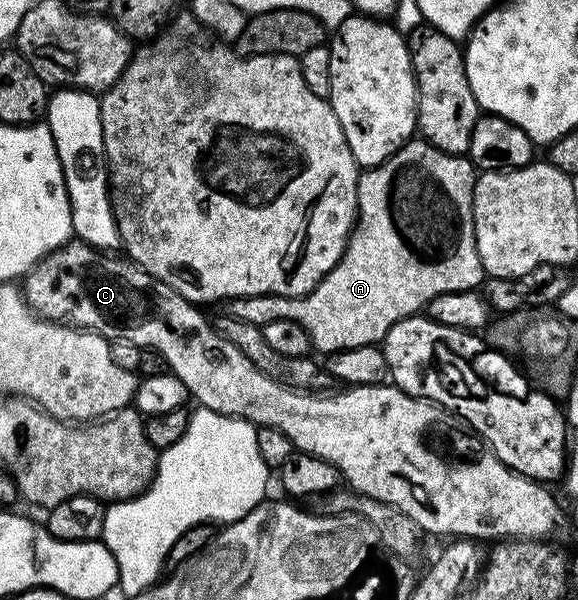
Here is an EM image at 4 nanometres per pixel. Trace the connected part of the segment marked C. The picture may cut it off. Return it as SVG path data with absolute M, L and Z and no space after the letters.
M72 240L59 247L58 250L46 254L34 267L27 271L21 282L23 297L27 299L28 306L35 311L41 318L46 318L49 322L58 322L76 328L82 328L88 332L100 334L101 337L108 340L122 340L129 342L140 348L150 348L156 350L165 358L170 373L176 374L185 384L188 395L197 400L196 403L205 409L211 409L213 412L224 414L227 417L241 418L254 424L256 427L268 426L277 428L289 436L289 440L295 446L296 451L304 454L312 454L339 470L339 477L350 489L357 494L364 494L373 500L381 500L385 504L393 504L409 520L413 520L419 525L420 531L431 534L451 534L447 536L458 536L460 539L480 540L479 538L491 538L490 540L547 540L552 536L551 533L559 526L559 506L555 503L555 498L550 494L548 487L542 482L532 482L531 479L516 474L510 470L506 464L500 460L484 443L483 439L474 433L468 432L448 411L442 406L436 406L434 402L426 401L422 398L412 398L410 394L400 390L394 384L380 384L377 386L351 386L338 392L304 392L300 389L291 389L261 372L239 349L215 329L214 325L202 314L200 307L193 302L186 302L175 290L170 290L163 282L157 282L150 274L146 274L141 266L136 266L134 262L126 257L114 258L116 255L111 252L96 250L88 242Z

